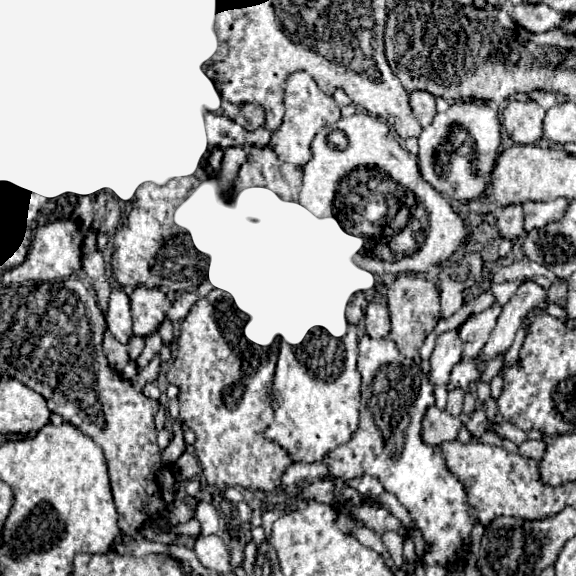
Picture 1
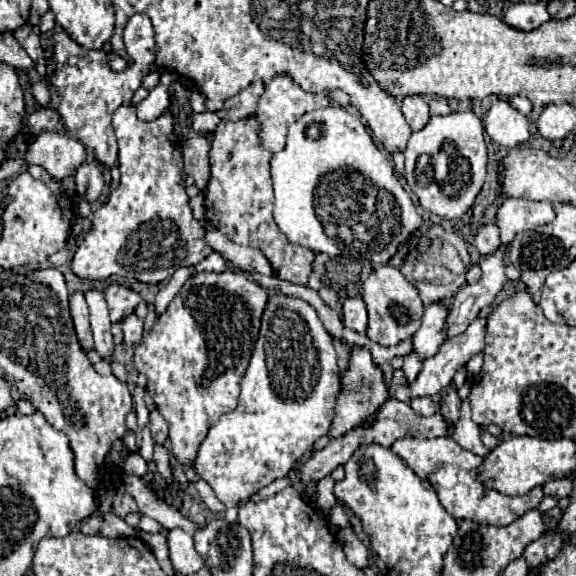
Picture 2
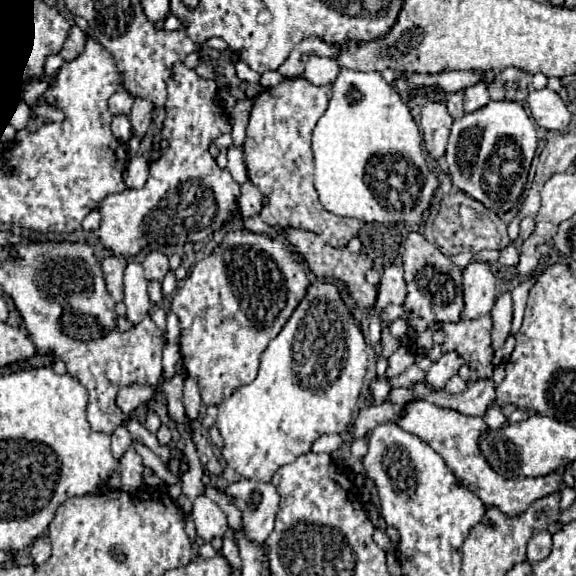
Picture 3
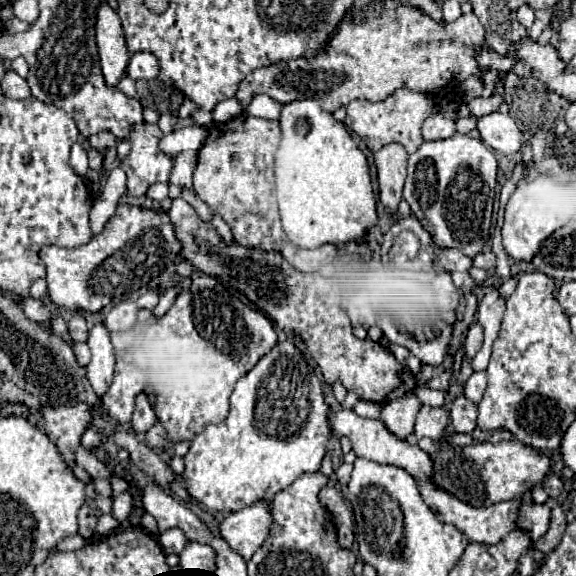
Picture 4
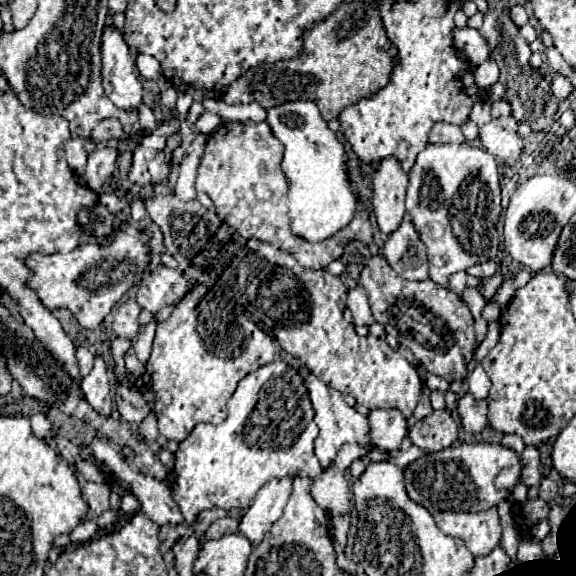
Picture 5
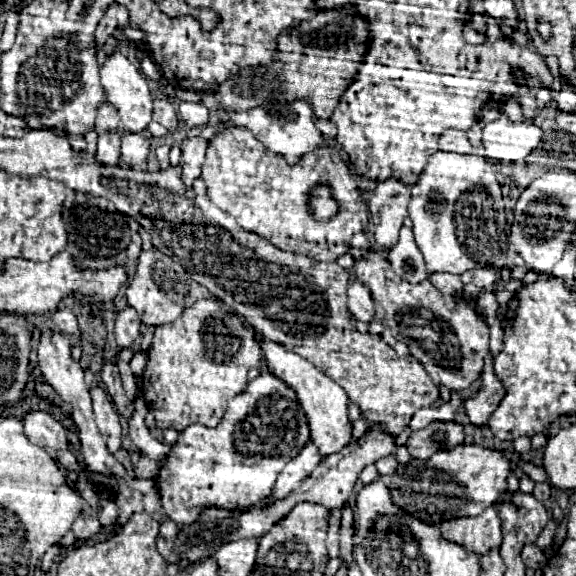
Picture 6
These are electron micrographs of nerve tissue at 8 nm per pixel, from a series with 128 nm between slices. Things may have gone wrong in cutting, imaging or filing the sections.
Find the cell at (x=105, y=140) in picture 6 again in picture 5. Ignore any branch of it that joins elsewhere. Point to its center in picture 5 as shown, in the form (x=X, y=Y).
(x=102, y=164)

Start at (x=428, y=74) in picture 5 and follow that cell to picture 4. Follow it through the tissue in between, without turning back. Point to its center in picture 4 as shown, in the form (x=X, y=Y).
(x=399, y=119)

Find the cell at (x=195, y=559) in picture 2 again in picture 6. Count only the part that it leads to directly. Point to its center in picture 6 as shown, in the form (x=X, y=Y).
(x=236, y=560)

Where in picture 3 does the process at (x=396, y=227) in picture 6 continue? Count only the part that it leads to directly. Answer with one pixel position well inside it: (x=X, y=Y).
(x=435, y=120)

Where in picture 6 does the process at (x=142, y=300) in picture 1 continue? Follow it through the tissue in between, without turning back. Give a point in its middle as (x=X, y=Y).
(x=128, y=323)

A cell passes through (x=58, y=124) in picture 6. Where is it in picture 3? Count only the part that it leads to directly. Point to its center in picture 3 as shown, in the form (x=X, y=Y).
(x=145, y=58)

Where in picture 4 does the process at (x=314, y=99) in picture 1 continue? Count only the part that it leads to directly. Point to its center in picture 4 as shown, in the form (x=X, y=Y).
(x=263, y=107)

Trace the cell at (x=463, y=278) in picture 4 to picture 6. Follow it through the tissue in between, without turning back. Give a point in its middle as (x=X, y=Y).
(x=450, y=285)

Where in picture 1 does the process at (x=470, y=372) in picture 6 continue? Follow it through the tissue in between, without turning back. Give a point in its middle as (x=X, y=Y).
(x=414, y=303)

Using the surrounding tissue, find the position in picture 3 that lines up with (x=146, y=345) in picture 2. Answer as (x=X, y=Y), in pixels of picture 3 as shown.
(x=179, y=303)

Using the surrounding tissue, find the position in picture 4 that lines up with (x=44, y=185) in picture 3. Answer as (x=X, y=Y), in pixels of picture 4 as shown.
(x=4, y=235)

